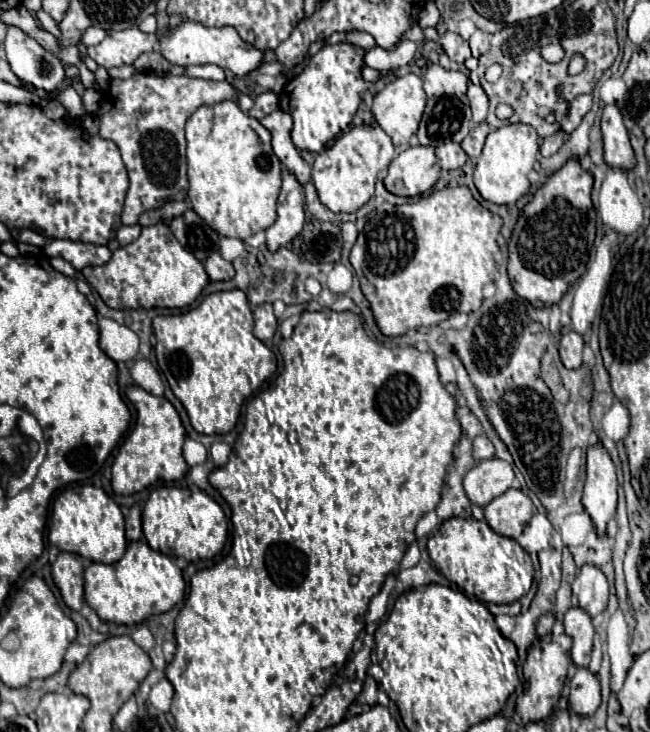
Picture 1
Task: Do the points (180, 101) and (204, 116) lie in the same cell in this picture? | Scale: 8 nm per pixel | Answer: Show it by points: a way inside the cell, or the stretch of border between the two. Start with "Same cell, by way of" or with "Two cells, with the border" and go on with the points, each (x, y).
Two cells, with the border (188, 194), (185, 125), (189, 117), (203, 105), (214, 105), (215, 103), (222, 103), (228, 100), (238, 103)

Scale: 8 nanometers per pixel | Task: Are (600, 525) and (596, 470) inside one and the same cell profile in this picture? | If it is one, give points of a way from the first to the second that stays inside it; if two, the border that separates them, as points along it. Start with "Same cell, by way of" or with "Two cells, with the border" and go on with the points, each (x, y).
Same cell, by way of (607, 510), (604, 486)

